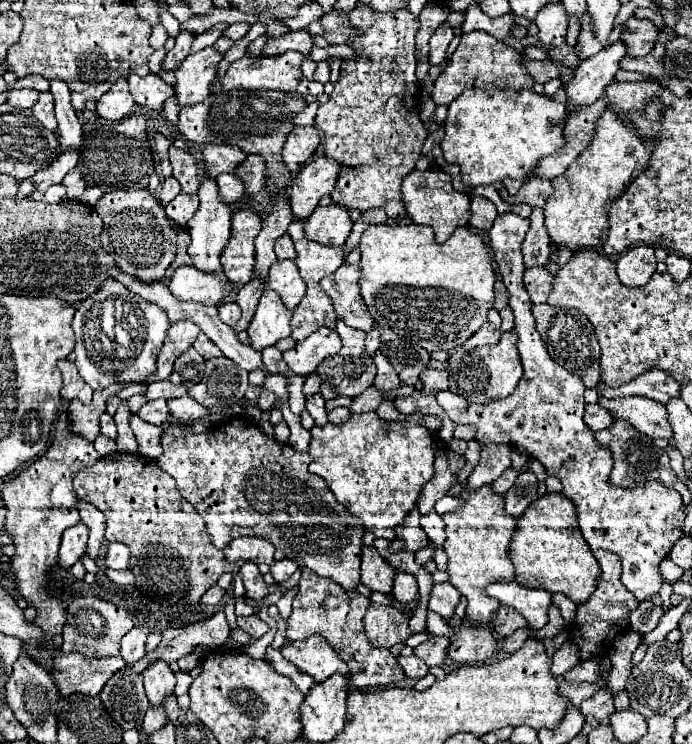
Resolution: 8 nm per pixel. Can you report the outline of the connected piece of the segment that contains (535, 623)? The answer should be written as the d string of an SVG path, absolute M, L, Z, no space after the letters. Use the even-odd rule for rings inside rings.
M516 581L490 583L486 587L490 597L496 597L502 605L510 605L516 611L522 611L530 629L540 629L548 621L548 607L552 605L552 595L540 589L528 589Z

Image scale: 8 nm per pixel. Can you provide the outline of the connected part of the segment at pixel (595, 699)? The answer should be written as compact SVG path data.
M608 687L598 689L590 699L582 701L580 711L582 715L592 715L596 721L600 721L600 725L610 725L610 715L616 711L612 691Z

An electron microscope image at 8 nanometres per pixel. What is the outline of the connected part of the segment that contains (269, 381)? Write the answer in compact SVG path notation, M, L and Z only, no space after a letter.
M268 375L264 381L264 387L274 391L280 399L282 399L282 411L290 411L288 409L288 385L286 385L286 377L284 375Z

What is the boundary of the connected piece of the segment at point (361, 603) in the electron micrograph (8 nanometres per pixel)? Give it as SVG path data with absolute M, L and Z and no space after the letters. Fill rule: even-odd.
M302 569L302 579L300 579L300 591L294 597L292 613L286 619L286 637L290 641L294 639L306 639L314 633L324 635L328 643L334 647L334 651L346 661L346 665L352 671L352 687L386 687L390 683L402 681L404 673L398 669L396 657L388 649L374 649L364 635L364 625L362 625L362 613L366 613L370 605L370 599L360 595L358 591L346 591L338 583L316 575L310 569Z

